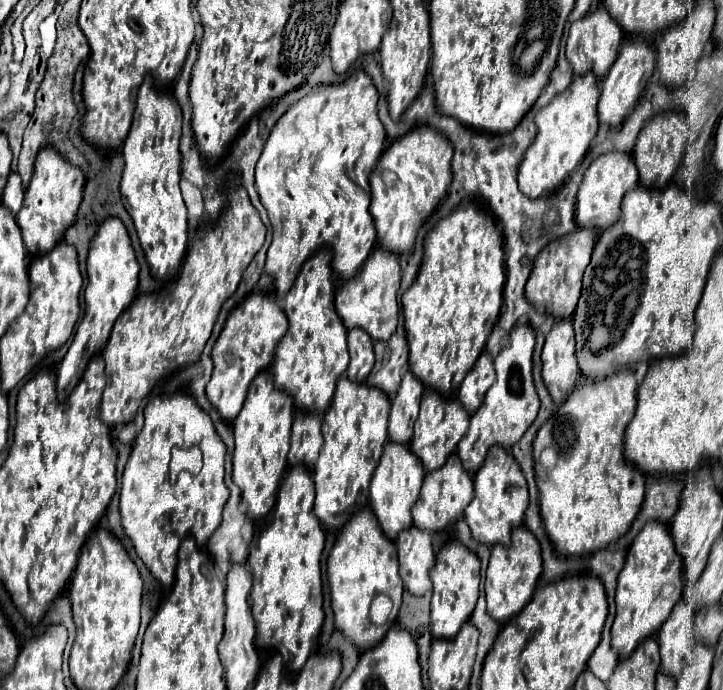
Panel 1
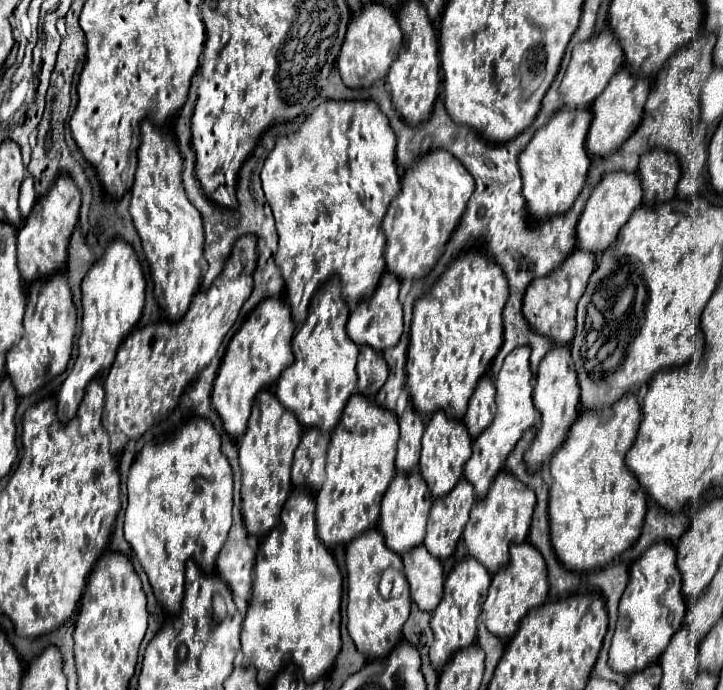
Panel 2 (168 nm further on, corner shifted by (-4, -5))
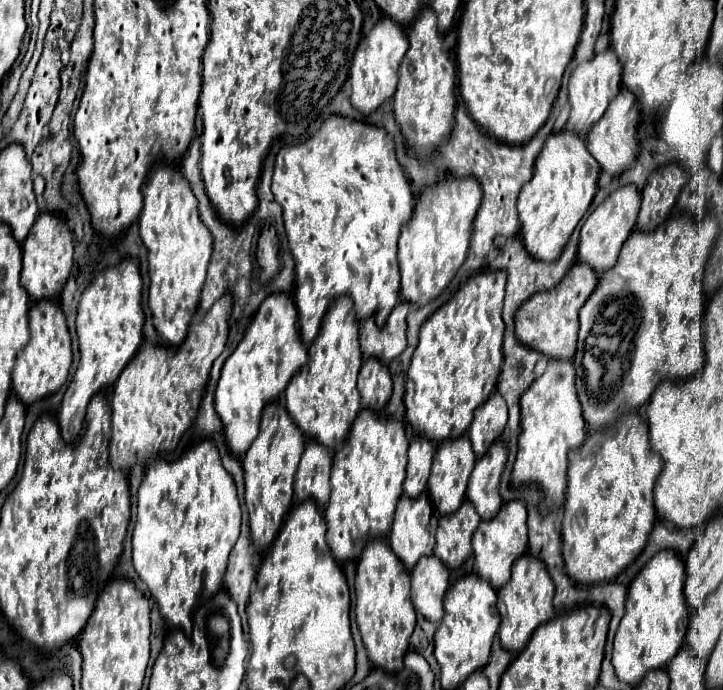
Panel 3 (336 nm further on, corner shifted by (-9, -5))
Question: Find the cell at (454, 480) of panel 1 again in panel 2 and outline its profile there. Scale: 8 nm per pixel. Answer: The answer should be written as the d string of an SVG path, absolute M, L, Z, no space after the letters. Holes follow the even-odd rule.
M459 479L447 497L439 497L431 505L427 519L427 535L423 545L433 557L447 559L469 521L471 505L475 503L473 487L467 479Z

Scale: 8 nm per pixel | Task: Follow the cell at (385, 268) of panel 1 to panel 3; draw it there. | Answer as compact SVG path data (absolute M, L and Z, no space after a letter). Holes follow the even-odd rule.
M400 303L390 313L384 327L378 327L374 319L366 319L360 325L360 349L364 359L378 359L388 365L406 347L406 313L410 305Z

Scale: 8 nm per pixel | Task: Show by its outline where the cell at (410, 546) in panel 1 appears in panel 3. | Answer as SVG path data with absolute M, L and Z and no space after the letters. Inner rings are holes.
M422 557L418 565L410 571L412 577L412 603L418 613L428 621L440 623L442 601L450 585L450 573L438 557Z

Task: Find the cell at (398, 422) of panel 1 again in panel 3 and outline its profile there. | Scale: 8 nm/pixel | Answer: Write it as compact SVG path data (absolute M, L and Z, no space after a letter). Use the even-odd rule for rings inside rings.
M412 437L408 449L406 481L404 481L404 493L408 497L416 499L426 489L434 453L436 453L436 445L432 445L432 441L424 441L424 437Z

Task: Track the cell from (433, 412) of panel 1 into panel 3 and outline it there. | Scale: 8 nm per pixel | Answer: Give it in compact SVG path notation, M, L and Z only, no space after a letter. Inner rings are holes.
M468 437L444 441L444 445L436 449L432 473L428 479L428 493L434 509L440 515L454 513L464 503L474 463L476 457Z

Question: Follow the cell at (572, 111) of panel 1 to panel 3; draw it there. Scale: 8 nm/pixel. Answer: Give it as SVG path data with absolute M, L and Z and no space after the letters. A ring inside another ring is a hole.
M568 131L554 133L544 143L540 157L534 165L532 179L522 187L518 197L520 237L526 251L538 261L556 261L576 225L588 211L598 189L600 167L586 149L582 137L572 137Z

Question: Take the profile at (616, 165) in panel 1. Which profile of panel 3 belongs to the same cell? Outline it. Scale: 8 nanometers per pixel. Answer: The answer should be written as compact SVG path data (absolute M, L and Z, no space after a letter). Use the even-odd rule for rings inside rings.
M624 185L618 191L614 191L602 205L598 205L590 217L586 219L582 231L580 231L580 247L578 247L578 261L594 269L596 273L608 271L616 259L618 253L628 239L628 235L634 229L636 217L640 211L640 193L634 185Z

